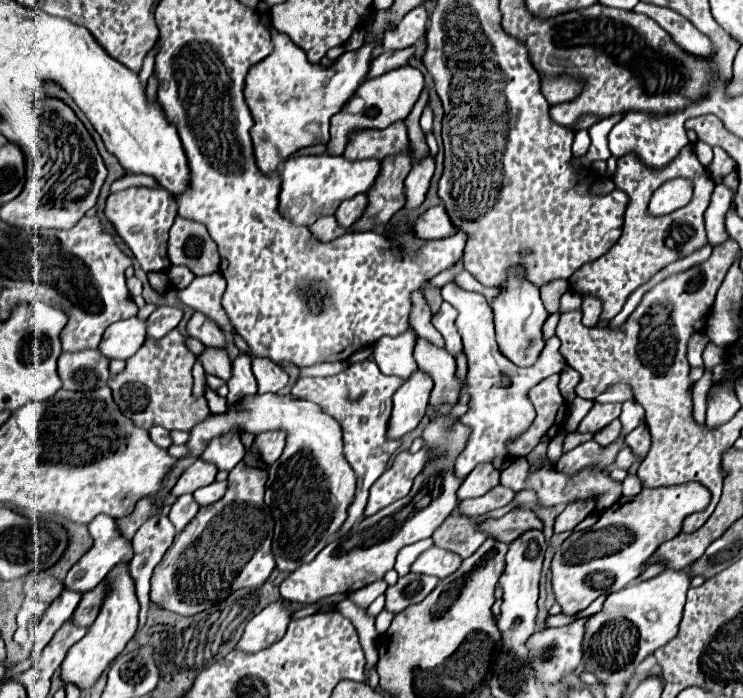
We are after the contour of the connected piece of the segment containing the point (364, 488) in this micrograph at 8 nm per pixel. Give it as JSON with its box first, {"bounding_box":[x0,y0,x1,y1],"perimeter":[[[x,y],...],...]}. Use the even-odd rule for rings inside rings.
{"bounding_box":[291,360,405,536],"perimeter":[[[365,360],[359,364],[351,364],[337,376],[327,378],[301,378],[293,386],[291,394],[295,398],[303,398],[315,402],[325,414],[333,416],[343,428],[343,442],[345,442],[345,458],[357,474],[357,492],[353,504],[347,508],[347,520],[335,536],[341,536],[359,524],[365,516],[365,504],[369,498],[369,488],[373,482],[385,472],[389,458],[399,448],[399,440],[387,440],[385,430],[391,416],[391,396],[401,388],[405,380],[399,376],[385,376],[373,360]]]}

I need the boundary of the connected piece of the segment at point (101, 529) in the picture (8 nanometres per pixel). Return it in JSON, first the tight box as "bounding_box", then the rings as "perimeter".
{"bounding_box":[63,516,133,594],"perimeter":[[[95,516],[95,520],[89,524],[89,534],[95,540],[93,548],[87,554],[81,556],[81,560],[67,572],[67,576],[63,580],[65,588],[69,588],[73,592],[79,592],[79,594],[85,594],[85,592],[93,590],[97,584],[103,582],[103,578],[109,574],[109,570],[113,566],[117,566],[119,562],[125,562],[133,556],[131,544],[121,534],[117,534],[117,526],[115,526],[115,520],[111,516]]]}

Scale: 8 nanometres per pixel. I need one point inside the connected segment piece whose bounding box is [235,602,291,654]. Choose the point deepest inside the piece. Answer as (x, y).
(269, 625)

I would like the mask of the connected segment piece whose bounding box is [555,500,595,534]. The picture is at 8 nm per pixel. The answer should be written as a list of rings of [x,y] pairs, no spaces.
[[[579,500],[579,502],[573,502],[569,504],[555,520],[555,534],[559,532],[567,532],[567,530],[573,530],[585,516],[589,516],[593,512],[595,504],[593,500]]]

